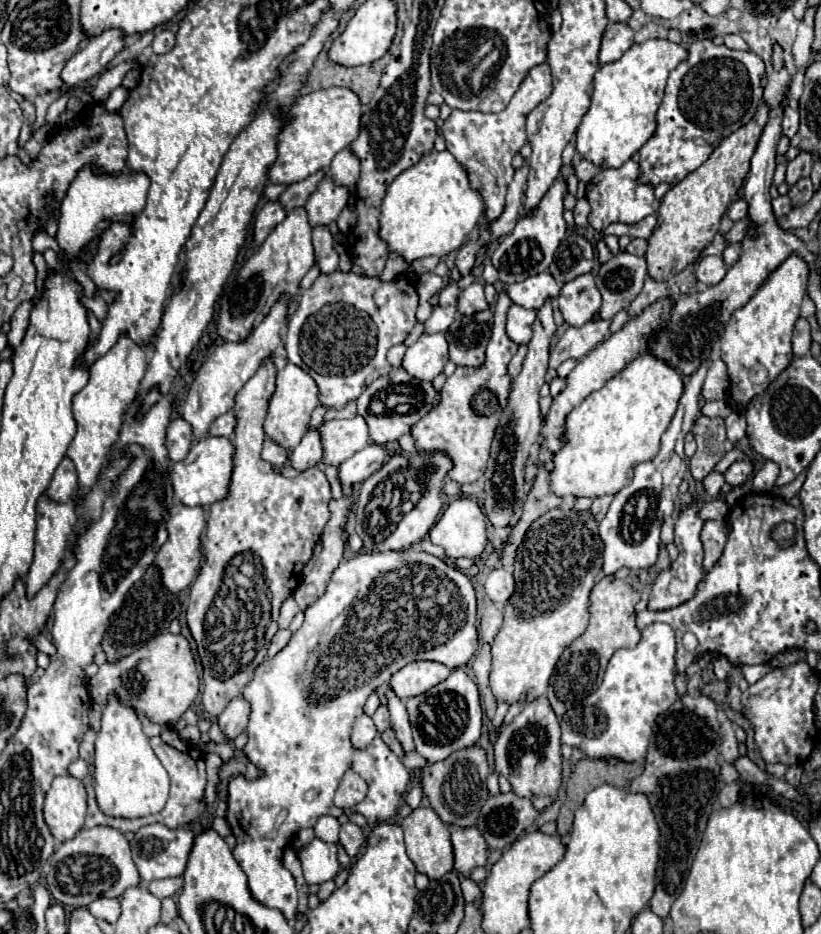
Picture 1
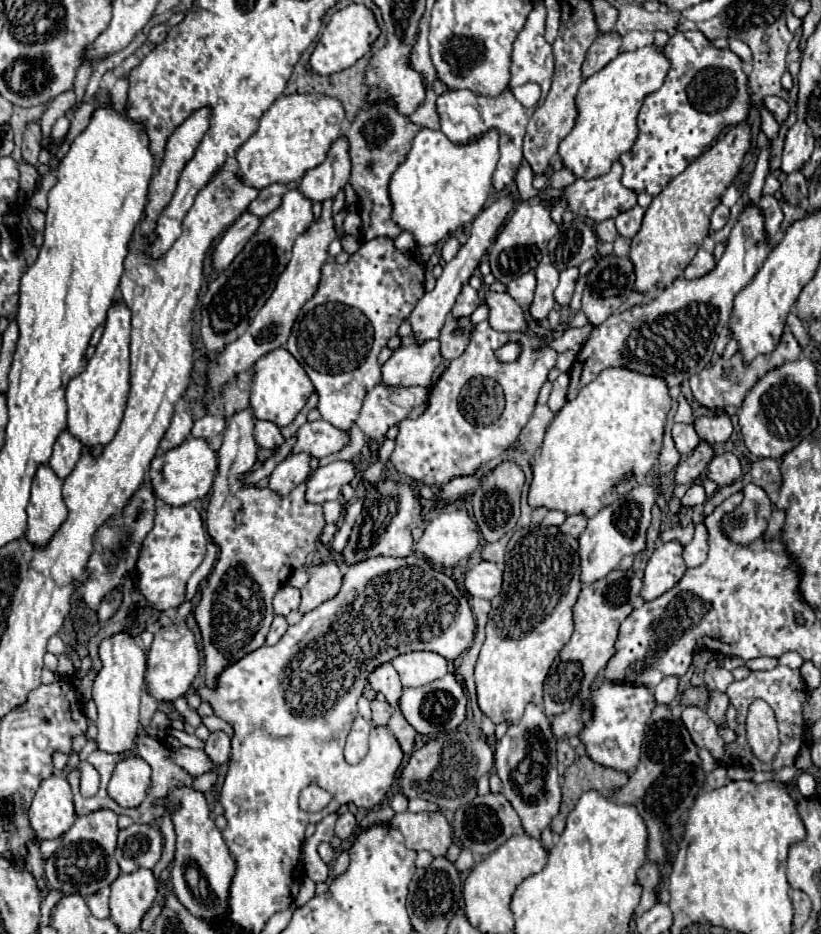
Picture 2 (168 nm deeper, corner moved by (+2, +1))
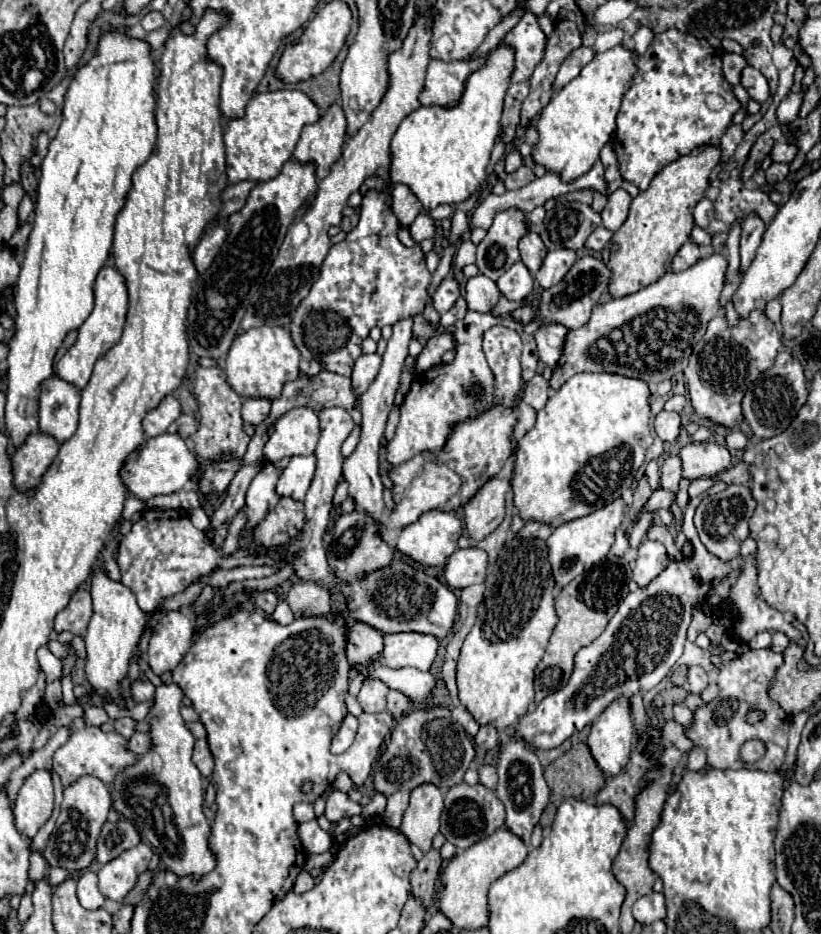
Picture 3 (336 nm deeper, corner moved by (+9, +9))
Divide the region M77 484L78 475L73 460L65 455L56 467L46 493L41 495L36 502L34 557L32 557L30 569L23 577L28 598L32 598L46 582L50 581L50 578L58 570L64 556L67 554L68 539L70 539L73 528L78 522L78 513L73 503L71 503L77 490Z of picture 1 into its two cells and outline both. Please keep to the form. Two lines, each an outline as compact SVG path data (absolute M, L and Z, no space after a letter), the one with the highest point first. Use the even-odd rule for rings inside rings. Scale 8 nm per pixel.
M65 455L52 475L46 494L55 502L71 503L77 490L77 484L78 475L73 460Z
M46 493L40 496L36 502L36 528L35 549L32 564L23 580L26 583L26 595L32 598L46 582L50 581L52 575L58 570L64 556L67 554L68 539L72 534L74 526L78 522L78 513L73 503L61 503L51 500Z

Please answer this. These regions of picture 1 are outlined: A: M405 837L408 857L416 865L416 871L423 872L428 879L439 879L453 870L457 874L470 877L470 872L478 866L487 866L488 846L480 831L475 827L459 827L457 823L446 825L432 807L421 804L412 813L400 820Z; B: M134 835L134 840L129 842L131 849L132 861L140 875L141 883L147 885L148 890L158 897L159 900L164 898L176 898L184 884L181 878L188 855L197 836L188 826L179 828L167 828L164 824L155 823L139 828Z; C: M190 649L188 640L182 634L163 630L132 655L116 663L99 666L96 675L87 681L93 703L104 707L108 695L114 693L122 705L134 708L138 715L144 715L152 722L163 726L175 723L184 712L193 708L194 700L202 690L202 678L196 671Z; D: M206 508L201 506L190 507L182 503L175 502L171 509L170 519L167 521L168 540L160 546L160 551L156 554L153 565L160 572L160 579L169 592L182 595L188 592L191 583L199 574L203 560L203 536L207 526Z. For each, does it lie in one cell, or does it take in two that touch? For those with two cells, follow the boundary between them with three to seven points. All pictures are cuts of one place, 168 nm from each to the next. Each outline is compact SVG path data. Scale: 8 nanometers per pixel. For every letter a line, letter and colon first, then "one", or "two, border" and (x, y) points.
A: two, border (447, 825), (452, 846), (454, 869)
B: two, border (180, 876), (159, 877), (153, 879), (147, 885)
C: one
D: one

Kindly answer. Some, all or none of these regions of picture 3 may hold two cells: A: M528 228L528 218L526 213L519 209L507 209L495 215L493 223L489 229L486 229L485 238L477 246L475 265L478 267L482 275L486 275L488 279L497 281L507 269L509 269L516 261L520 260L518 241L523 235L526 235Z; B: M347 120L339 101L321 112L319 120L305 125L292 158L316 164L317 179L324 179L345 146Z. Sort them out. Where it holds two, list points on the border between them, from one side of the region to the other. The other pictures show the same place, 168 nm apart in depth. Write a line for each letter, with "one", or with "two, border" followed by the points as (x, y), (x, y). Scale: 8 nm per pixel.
A: one
B: one

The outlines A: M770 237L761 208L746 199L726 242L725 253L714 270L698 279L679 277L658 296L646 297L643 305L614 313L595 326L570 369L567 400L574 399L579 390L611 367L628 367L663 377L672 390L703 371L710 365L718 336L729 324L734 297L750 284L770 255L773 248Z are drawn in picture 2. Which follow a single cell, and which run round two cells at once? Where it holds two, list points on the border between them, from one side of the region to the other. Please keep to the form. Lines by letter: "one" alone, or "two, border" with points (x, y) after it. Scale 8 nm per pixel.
A: one

